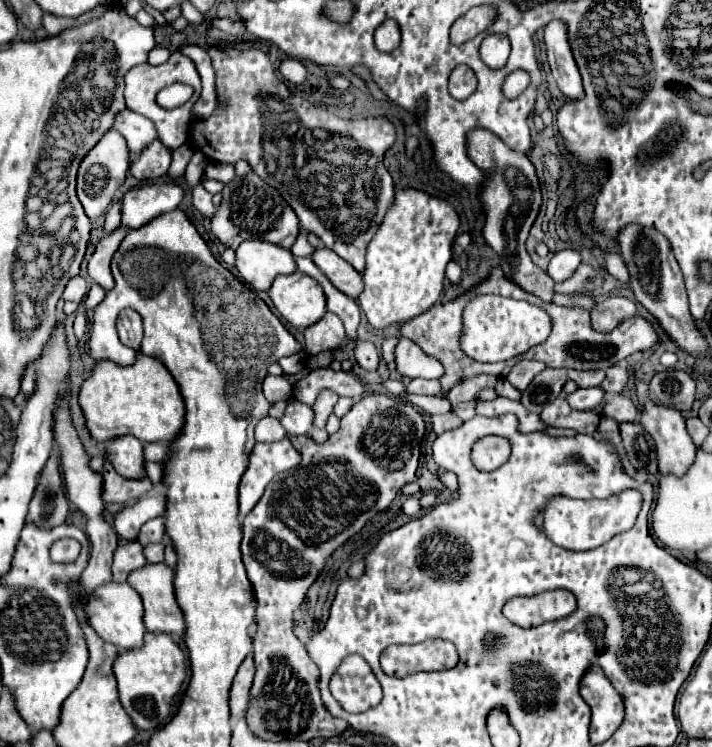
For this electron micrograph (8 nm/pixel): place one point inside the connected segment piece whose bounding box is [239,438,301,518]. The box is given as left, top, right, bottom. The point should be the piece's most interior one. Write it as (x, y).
(266, 461)

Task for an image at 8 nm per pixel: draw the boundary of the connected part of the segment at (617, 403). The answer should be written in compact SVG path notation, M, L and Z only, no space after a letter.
M615 394L613 398L607 398L605 406L603 406L603 414L613 418L619 424L637 420L637 410L635 410L633 402L623 394Z

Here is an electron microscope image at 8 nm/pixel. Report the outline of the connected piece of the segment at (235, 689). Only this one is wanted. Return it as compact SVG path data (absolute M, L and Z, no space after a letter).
M249 654L249 656L241 662L241 666L239 666L237 674L235 674L235 680L233 680L229 693L229 721L232 728L239 718L245 716L247 702L249 702L249 688L251 688L251 682L253 682L253 674L255 674L253 656Z

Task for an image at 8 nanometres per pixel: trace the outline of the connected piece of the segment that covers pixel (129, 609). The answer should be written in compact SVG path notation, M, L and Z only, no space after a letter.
M105 582L85 598L83 612L87 616L87 624L97 632L97 636L109 644L115 644L119 650L139 648L143 644L143 606L137 590L133 590L127 582Z

